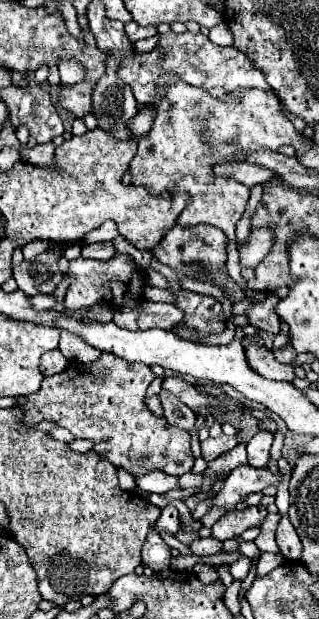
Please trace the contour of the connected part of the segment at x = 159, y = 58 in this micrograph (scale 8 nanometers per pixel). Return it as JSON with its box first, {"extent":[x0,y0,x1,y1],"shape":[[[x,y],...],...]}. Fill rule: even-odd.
{"extent":[119,31,271,105],"shape":[[[169,31],[161,35],[159,45],[151,53],[135,51],[133,55],[127,55],[127,59],[123,59],[119,65],[119,79],[133,89],[133,95],[139,105],[149,105],[163,99],[163,93],[159,93],[161,89],[157,87],[157,77],[163,73],[175,75],[177,79],[183,79],[189,85],[203,87],[215,99],[223,99],[225,95],[241,95],[243,91],[253,87],[271,91],[271,87],[265,81],[265,75],[247,59],[247,55],[243,55],[235,47],[215,45],[203,33],[193,35],[187,31],[177,35]],[[143,85],[155,85],[155,87],[143,87]]]}

